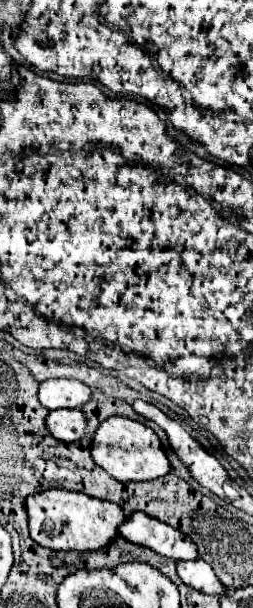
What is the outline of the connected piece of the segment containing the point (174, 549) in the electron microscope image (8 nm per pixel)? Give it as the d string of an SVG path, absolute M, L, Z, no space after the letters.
M132 512L130 518L120 526L120 536L128 542L146 546L156 554L172 560L198 560L196 544L180 530L150 518L144 512Z

